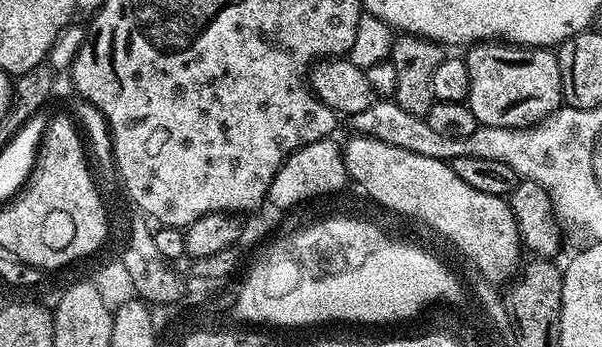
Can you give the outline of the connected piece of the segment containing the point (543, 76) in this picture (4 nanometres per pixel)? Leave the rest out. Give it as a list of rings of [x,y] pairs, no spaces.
[[[495,38],[469,45],[464,59],[470,83],[468,103],[481,126],[527,128],[539,124],[563,107],[557,51]]]

